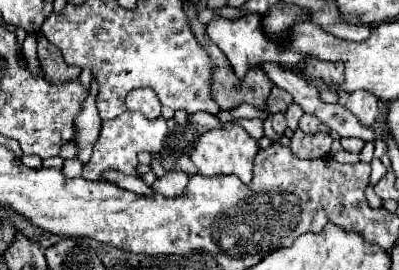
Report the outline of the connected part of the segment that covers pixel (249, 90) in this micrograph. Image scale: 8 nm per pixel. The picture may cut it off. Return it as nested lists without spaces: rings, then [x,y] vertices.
[[[211,45],[209,53],[217,57],[215,81],[213,81],[213,97],[221,109],[233,109],[241,103],[251,103],[257,109],[267,109],[267,95],[273,89],[273,83],[263,75],[261,69],[251,69],[245,81],[239,81],[233,73],[231,65],[223,59],[223,53]]]

